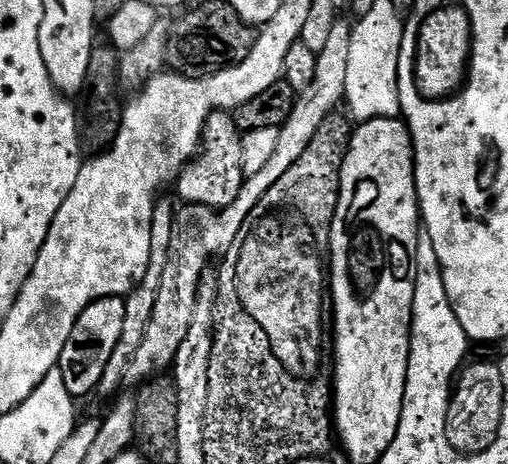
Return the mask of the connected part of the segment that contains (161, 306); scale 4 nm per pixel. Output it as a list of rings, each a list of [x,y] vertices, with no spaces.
[[[340,17],[332,25],[332,37],[324,44],[324,49],[317,52],[315,77],[311,85],[300,92],[294,100],[294,108],[288,121],[278,132],[276,153],[268,160],[268,165],[260,169],[260,173],[249,176],[243,182],[236,201],[221,209],[201,207],[195,203],[182,205],[174,212],[172,225],[172,241],[168,249],[168,257],[164,265],[164,273],[160,277],[160,289],[156,293],[156,309],[151,315],[150,323],[146,327],[143,340],[127,367],[125,378],[134,385],[141,384],[156,375],[169,372],[174,366],[176,349],[180,349],[180,341],[188,333],[188,325],[192,325],[192,313],[196,313],[198,287],[202,283],[203,275],[207,274],[210,259],[217,257],[221,251],[226,251],[239,242],[243,234],[246,219],[256,209],[256,205],[300,161],[304,149],[316,137],[320,125],[329,115],[335,114],[337,103],[341,104],[346,97],[346,78],[348,77],[348,45],[352,27],[345,18]]]

